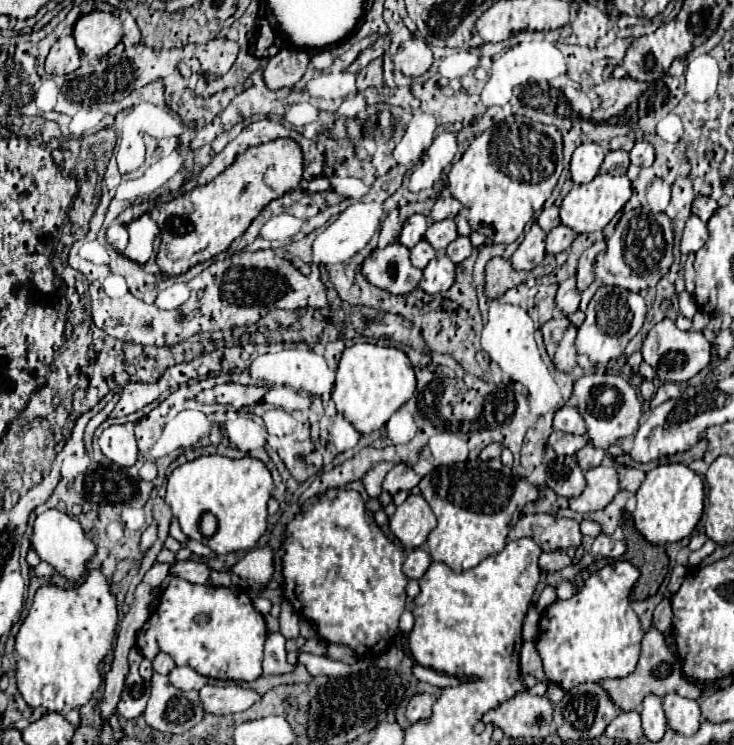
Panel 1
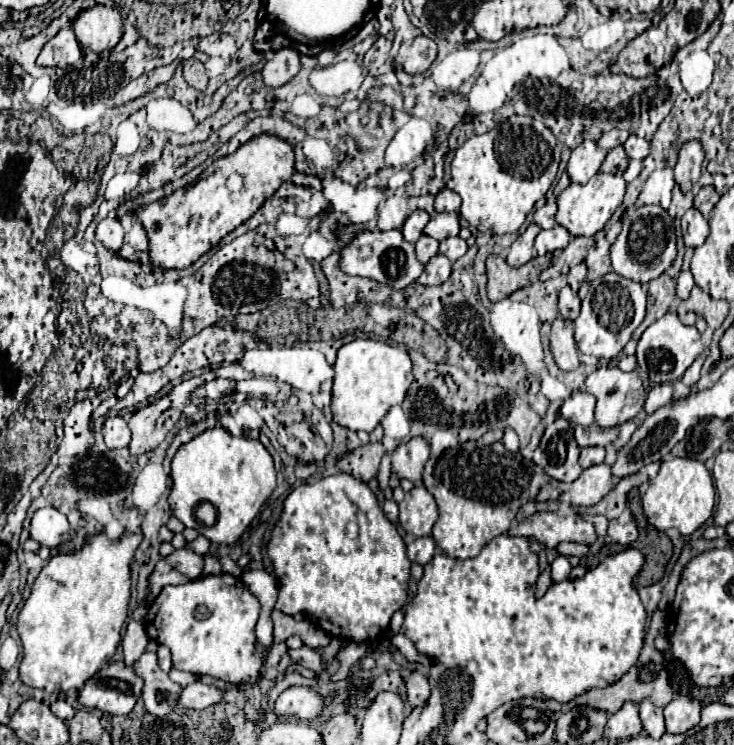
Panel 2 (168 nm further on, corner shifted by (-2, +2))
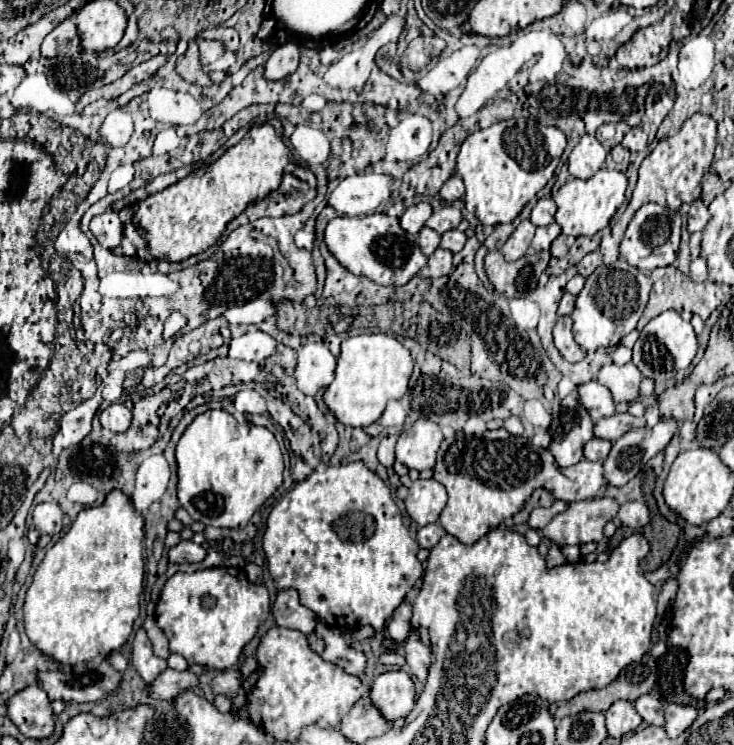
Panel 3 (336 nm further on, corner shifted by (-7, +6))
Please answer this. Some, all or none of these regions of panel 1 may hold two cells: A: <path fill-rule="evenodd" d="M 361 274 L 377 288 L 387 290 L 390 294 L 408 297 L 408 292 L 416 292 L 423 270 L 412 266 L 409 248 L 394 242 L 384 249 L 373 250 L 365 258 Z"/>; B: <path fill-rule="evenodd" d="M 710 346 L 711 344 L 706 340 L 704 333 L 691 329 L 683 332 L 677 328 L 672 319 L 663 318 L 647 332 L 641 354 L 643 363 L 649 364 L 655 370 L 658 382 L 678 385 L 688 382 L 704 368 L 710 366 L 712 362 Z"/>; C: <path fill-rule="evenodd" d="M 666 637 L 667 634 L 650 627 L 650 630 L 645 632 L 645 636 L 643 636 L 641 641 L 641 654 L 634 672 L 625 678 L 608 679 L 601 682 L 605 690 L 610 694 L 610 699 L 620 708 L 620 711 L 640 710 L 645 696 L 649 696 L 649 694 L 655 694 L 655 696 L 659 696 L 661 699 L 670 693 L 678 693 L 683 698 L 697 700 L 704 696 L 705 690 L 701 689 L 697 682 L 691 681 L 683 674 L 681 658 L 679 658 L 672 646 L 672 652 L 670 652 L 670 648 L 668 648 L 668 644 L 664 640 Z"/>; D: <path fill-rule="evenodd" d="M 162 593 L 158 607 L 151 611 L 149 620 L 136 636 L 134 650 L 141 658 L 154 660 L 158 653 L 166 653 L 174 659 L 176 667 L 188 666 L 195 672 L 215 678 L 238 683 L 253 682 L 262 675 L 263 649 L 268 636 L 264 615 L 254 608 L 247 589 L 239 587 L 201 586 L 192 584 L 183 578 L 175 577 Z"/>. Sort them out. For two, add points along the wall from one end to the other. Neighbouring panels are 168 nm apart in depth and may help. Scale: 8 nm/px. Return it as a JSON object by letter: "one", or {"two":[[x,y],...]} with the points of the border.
{"A":"one","B":"one","C":"one","D":"one"}

